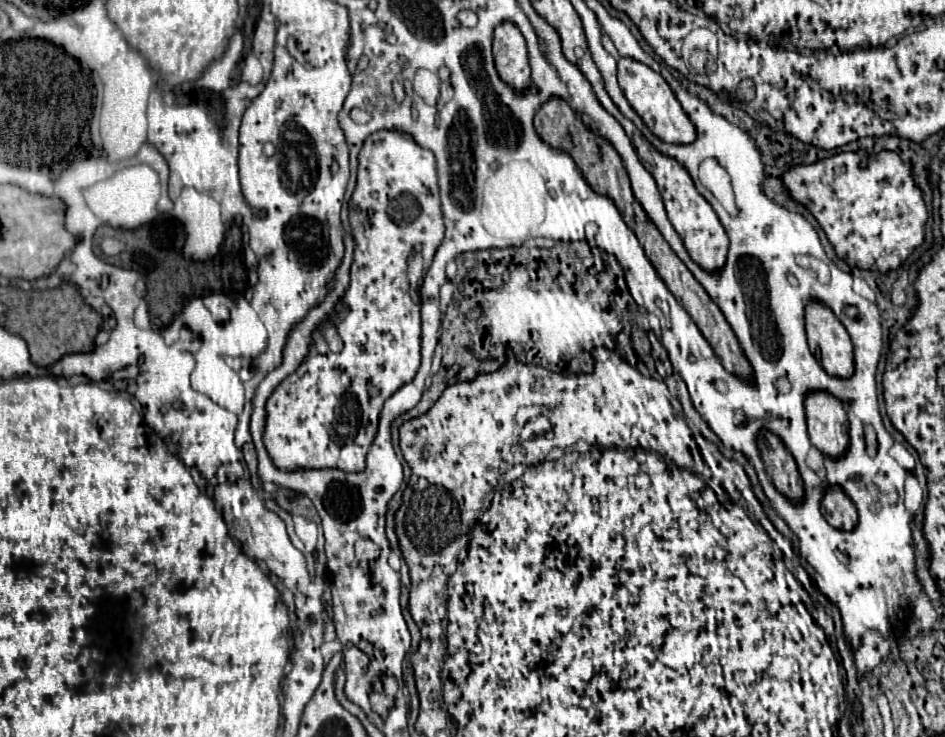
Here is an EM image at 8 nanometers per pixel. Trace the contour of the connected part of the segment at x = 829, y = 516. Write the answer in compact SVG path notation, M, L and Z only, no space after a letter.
M830 485L824 489L822 501L820 501L820 511L822 511L824 519L836 529L848 531L858 521L856 507L840 485Z

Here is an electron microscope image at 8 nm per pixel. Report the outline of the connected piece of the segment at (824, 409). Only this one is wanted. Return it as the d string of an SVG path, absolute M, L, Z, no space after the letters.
M810 391L804 405L812 445L828 457L840 457L848 447L844 403L826 391Z

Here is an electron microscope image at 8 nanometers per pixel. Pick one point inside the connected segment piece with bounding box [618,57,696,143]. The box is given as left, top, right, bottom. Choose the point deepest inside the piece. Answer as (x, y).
(651, 97)

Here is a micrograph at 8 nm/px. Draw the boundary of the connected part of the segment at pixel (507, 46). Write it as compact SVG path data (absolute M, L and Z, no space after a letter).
M504 21L494 31L492 47L498 75L518 91L526 89L530 85L530 65L526 41L520 29L514 23Z

